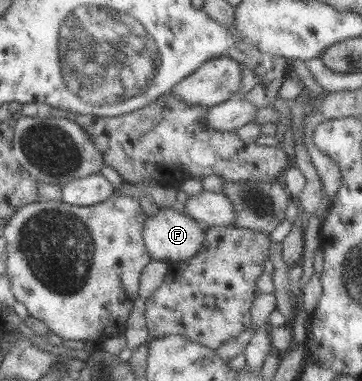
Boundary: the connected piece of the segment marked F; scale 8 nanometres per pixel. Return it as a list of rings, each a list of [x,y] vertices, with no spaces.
[[[159,208],[150,218],[145,218],[142,238],[150,259],[166,260],[170,264],[185,261],[197,255],[204,243],[204,229],[198,221],[187,214],[179,214],[172,208]]]

